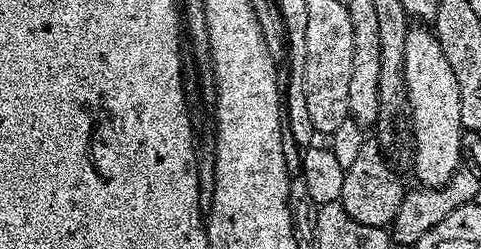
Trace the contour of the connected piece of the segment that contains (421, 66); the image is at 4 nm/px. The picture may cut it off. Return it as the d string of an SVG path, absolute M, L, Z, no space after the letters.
M416 25L406 37L404 53L404 84L408 94L408 113L412 120L412 142L416 175L425 187L445 187L456 168L461 166L462 128L460 126L460 102L458 80L446 53L438 41L435 30Z

